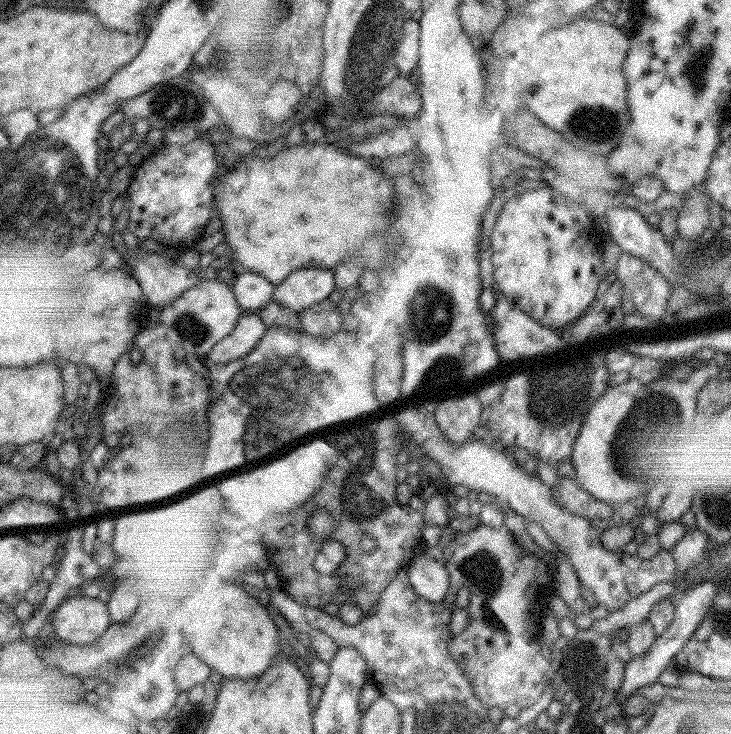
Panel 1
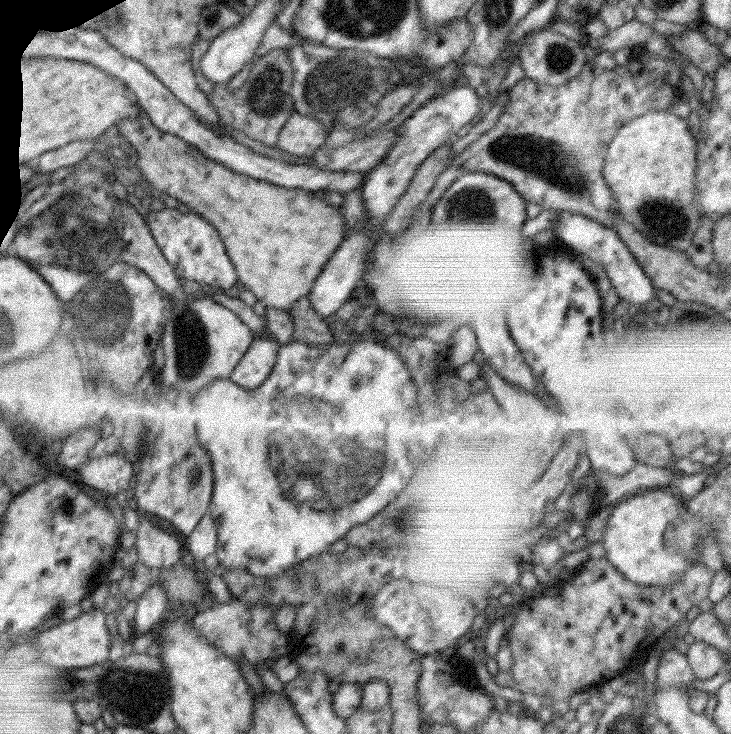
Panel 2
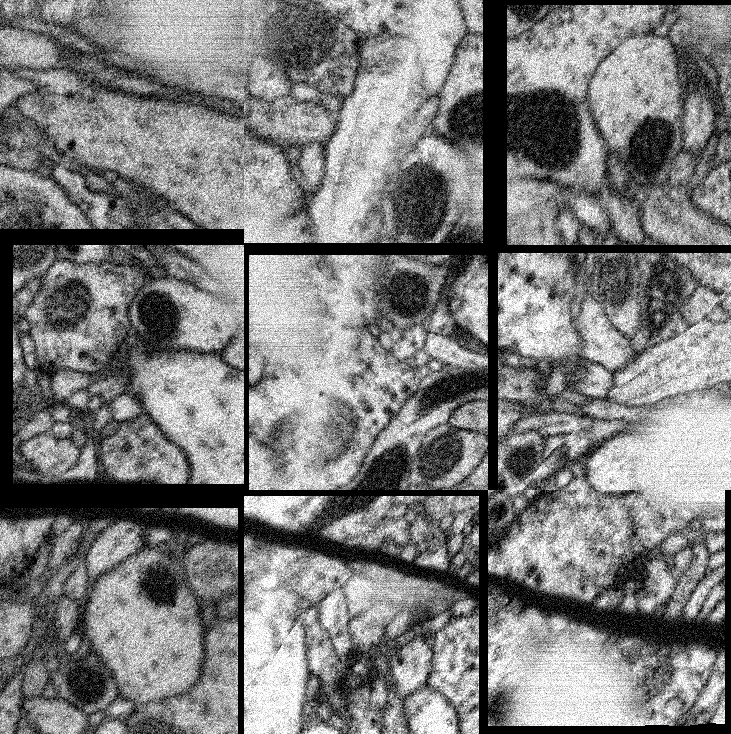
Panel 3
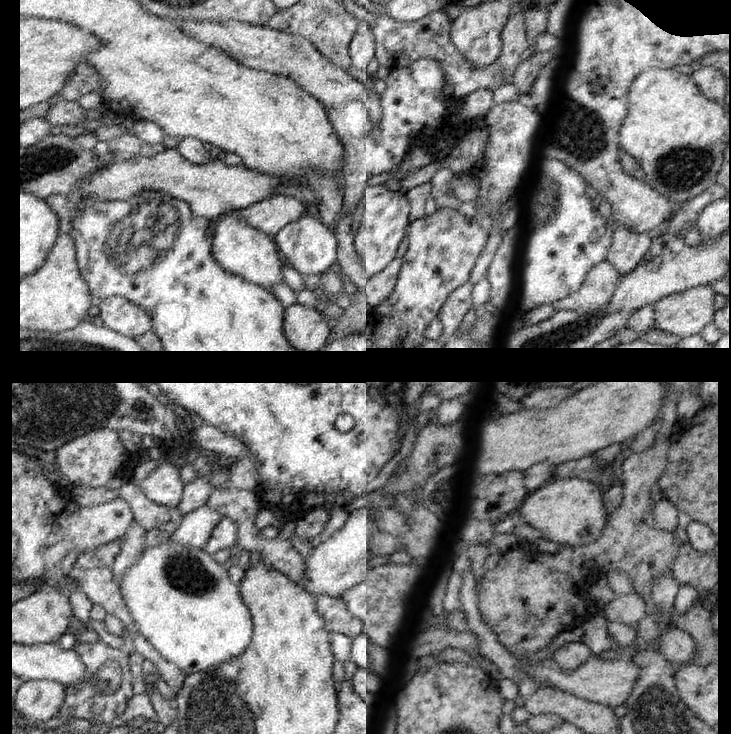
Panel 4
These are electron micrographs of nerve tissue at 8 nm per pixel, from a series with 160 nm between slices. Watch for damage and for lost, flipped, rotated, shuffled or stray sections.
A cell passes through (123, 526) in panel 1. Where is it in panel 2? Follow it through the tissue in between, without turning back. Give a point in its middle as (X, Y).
(154, 548)

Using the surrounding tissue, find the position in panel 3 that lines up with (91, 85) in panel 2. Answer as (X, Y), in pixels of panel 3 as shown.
(3, 65)

